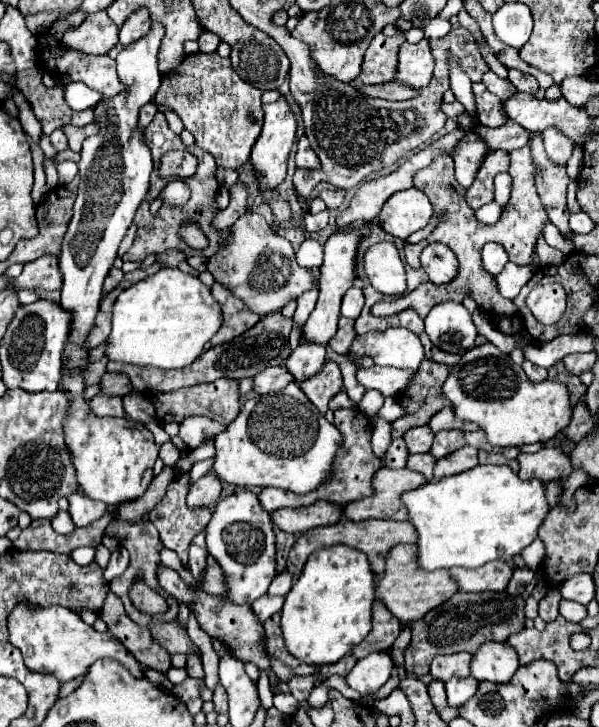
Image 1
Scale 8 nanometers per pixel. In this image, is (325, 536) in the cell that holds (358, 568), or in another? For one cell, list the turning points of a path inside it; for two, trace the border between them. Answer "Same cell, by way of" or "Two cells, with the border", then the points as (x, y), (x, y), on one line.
Two cells, with the border (295, 581), (300, 577), (308, 558), (314, 553), (314, 550), (329, 548), (336, 544), (345, 544), (367, 554), (376, 578)

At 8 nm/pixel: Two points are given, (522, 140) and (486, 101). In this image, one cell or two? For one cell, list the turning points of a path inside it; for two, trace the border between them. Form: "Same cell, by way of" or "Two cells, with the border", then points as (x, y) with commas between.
Two cells, with the border (481, 125), (490, 128), (499, 128), (506, 124), (506, 122), (509, 122), (509, 120)

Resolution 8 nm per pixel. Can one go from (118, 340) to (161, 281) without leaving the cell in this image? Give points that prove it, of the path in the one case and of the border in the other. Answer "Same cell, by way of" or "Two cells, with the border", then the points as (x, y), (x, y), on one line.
Same cell, by way of (120, 329)

